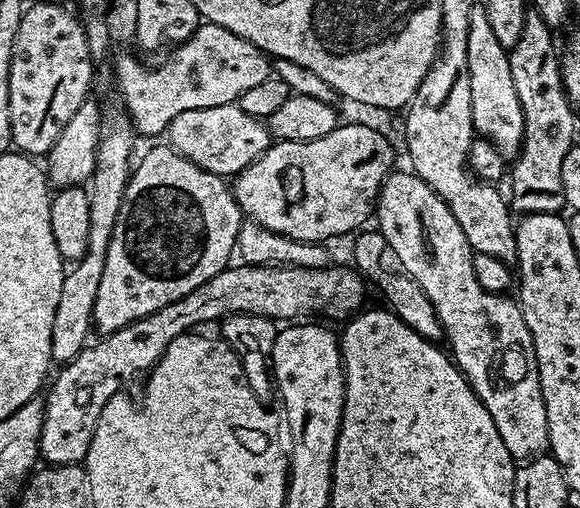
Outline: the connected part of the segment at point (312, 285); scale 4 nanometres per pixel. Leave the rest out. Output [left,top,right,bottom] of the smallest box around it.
[39,265,365,466]

